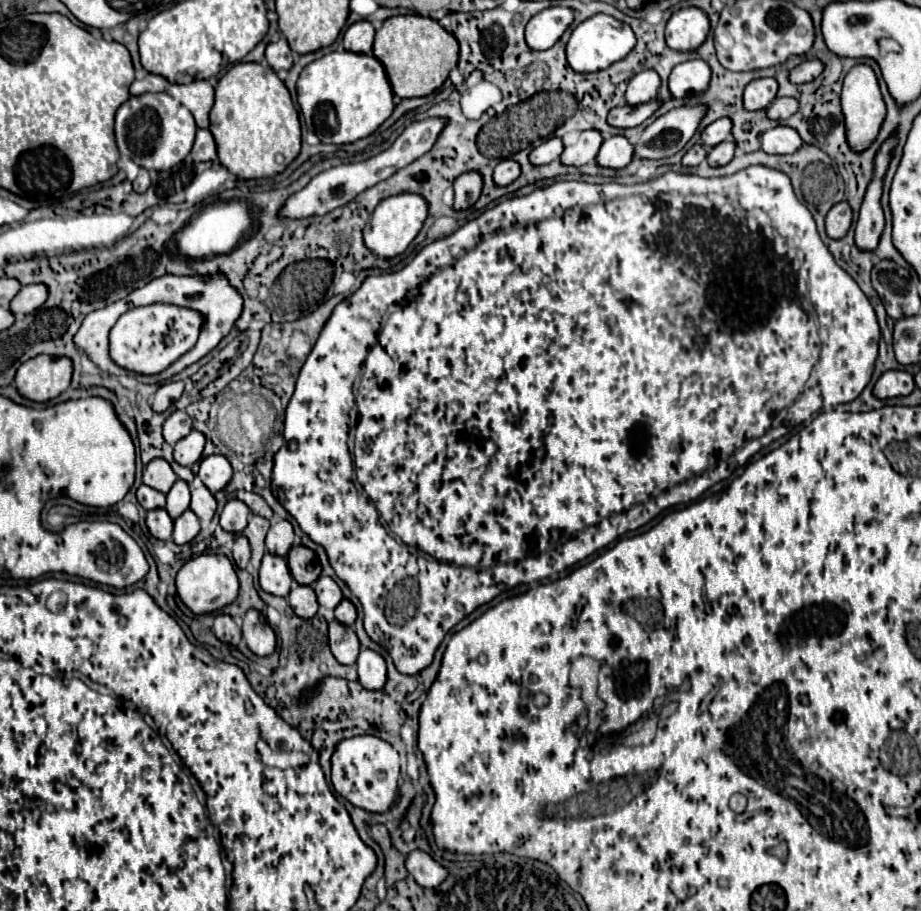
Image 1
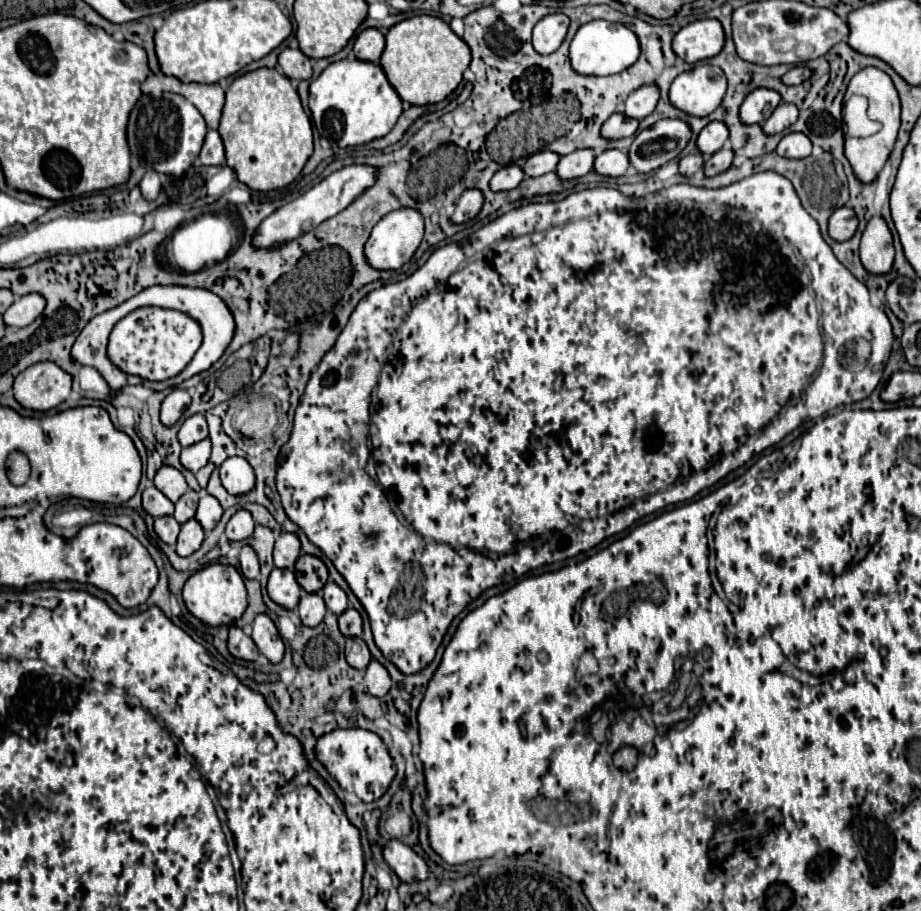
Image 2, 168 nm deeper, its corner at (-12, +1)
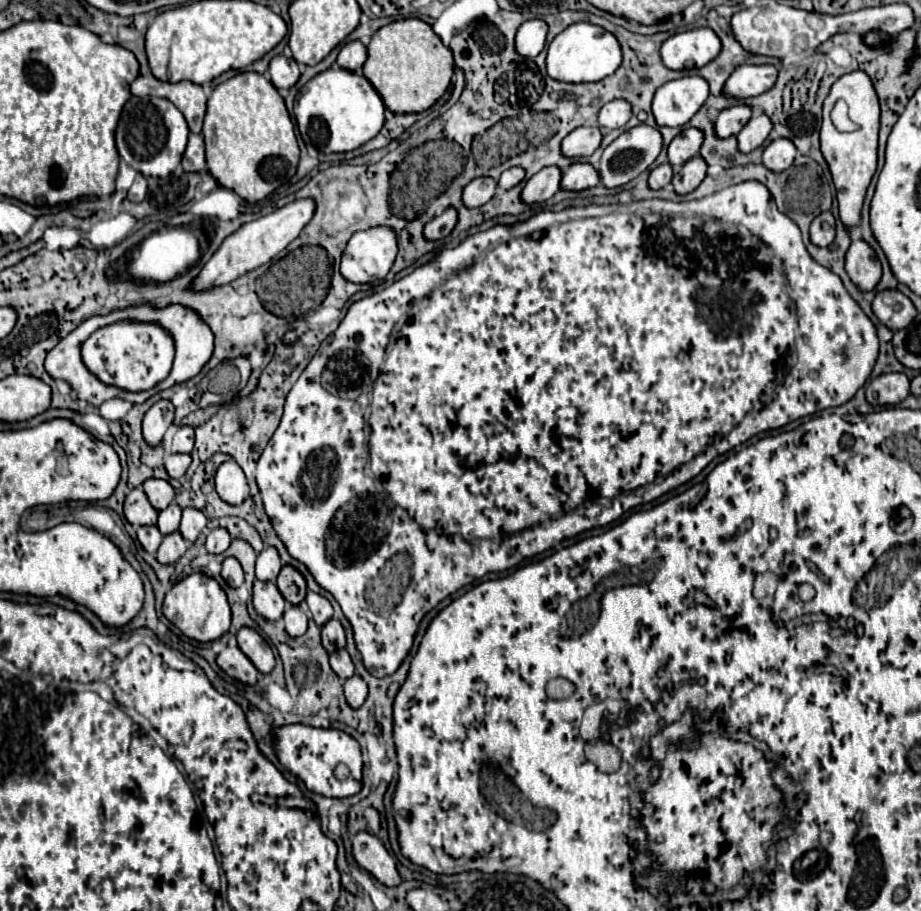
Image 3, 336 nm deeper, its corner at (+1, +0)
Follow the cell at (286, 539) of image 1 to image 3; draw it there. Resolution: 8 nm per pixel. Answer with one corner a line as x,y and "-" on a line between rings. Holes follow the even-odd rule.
265,546
263,552
257,556
257,564
255,564
257,580
275,582
279,570
281,570
281,560
279,560
277,550
273,546

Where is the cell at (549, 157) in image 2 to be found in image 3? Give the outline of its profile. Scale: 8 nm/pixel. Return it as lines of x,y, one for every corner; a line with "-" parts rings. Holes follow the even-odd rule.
519,166
509,168
509,170
505,170
505,172
501,174
501,178
497,180
497,188
501,188
501,190
511,190
513,186
517,186
517,184
523,180
523,176
525,176
525,170
523,170
523,168
519,168

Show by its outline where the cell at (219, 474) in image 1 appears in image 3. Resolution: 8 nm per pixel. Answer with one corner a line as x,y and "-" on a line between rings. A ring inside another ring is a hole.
235,460
223,462
219,466
219,470
215,474
215,486
217,486
217,494
227,504
241,504
249,496
249,486
247,486
245,474

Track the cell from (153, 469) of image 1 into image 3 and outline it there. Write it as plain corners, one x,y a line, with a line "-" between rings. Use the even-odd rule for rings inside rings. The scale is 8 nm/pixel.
151,478
151,480
143,482
143,490
145,490
151,506
153,506
157,512
165,510
165,508
173,502
173,498
175,498
175,490
173,490
173,486
171,486
167,480

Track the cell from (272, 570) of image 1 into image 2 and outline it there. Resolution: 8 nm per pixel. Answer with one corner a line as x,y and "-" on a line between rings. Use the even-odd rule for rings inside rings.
274,567
268,579
268,595
272,601
286,609
296,609
300,599
300,585
296,581
294,571
290,569
278,569

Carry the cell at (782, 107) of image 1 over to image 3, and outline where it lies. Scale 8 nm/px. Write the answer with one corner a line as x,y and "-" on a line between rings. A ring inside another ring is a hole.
755,114
743,126
743,130
737,134
737,148
739,148
739,152
743,152
743,154
753,152
755,148
759,148
765,142
769,132
771,132
771,120
765,114

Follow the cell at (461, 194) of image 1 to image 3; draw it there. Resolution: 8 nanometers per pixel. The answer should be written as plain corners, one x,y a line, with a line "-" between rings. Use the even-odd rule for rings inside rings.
447,208
441,216
437,216
437,218
433,218
431,222
425,224
423,236
425,236
427,240
441,240
441,238
445,238
445,236
451,234
451,230
455,228
455,222
457,222
455,210

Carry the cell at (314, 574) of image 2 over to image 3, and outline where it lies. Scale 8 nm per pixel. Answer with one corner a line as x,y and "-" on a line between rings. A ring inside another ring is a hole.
293,566
281,568
279,578
277,578
277,588
279,588
281,596
293,606
299,606
305,600
305,594
307,594
305,580

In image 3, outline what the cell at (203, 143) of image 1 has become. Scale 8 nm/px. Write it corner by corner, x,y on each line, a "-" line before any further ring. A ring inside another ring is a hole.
189,134
187,150
183,154
181,164
183,164
185,172
207,172
205,146
203,146
203,136
201,134

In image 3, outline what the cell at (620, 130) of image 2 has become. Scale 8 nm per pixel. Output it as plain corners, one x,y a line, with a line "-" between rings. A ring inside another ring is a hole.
581,126
571,130
561,142
561,154
567,158
591,156
601,144
601,132
597,126

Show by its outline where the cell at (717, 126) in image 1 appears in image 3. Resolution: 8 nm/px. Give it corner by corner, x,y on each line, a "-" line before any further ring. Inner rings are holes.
687,128
679,136
675,136
667,148
667,158
673,170
679,170
687,160
699,154
701,142
703,142
703,132
695,128

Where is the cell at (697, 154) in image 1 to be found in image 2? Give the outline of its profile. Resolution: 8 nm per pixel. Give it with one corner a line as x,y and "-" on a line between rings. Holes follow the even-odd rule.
692,153
692,155
686,155
684,159
680,159
680,173
682,175
694,175
696,171
700,171
704,167
704,157
702,153

